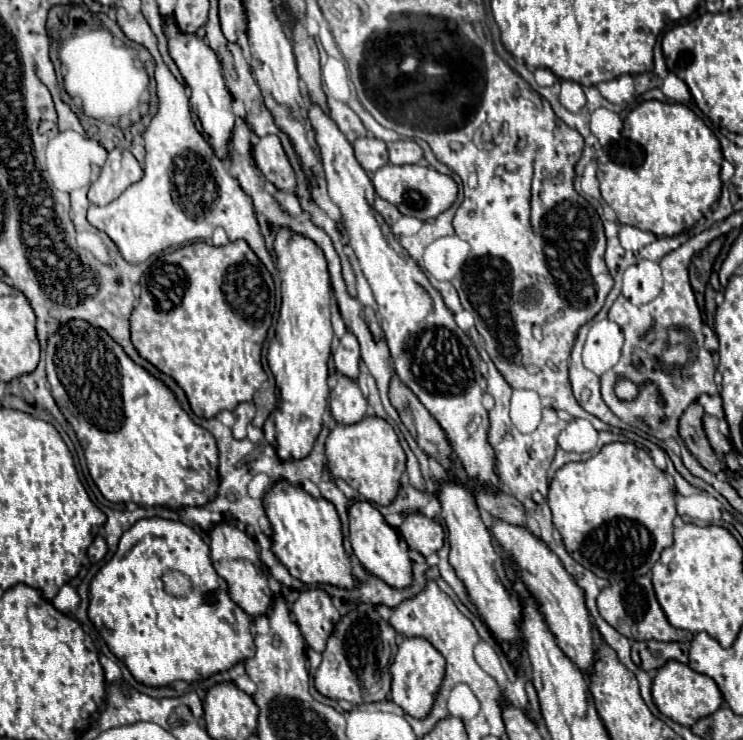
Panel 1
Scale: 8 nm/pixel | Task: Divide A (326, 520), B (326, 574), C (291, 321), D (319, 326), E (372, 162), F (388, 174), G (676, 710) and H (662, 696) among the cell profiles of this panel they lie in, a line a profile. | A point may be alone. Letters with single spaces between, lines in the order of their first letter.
A B
C D
E
F
G H

